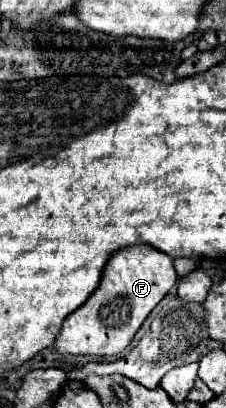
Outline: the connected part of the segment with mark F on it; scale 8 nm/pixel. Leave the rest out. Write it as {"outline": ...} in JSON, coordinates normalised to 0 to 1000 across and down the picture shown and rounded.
{"outline":[[[597,598],[535,608],[491,623],[473,637],[447,691],[385,730],[385,740],[305,770],[279,789],[279,804],[243,833],[261,868],[394,868],[394,873],[509,873],[535,868],[597,814],[624,804],[659,765],[721,735],[721,725],[783,696],[783,667],[765,632],[712,613]]]}

